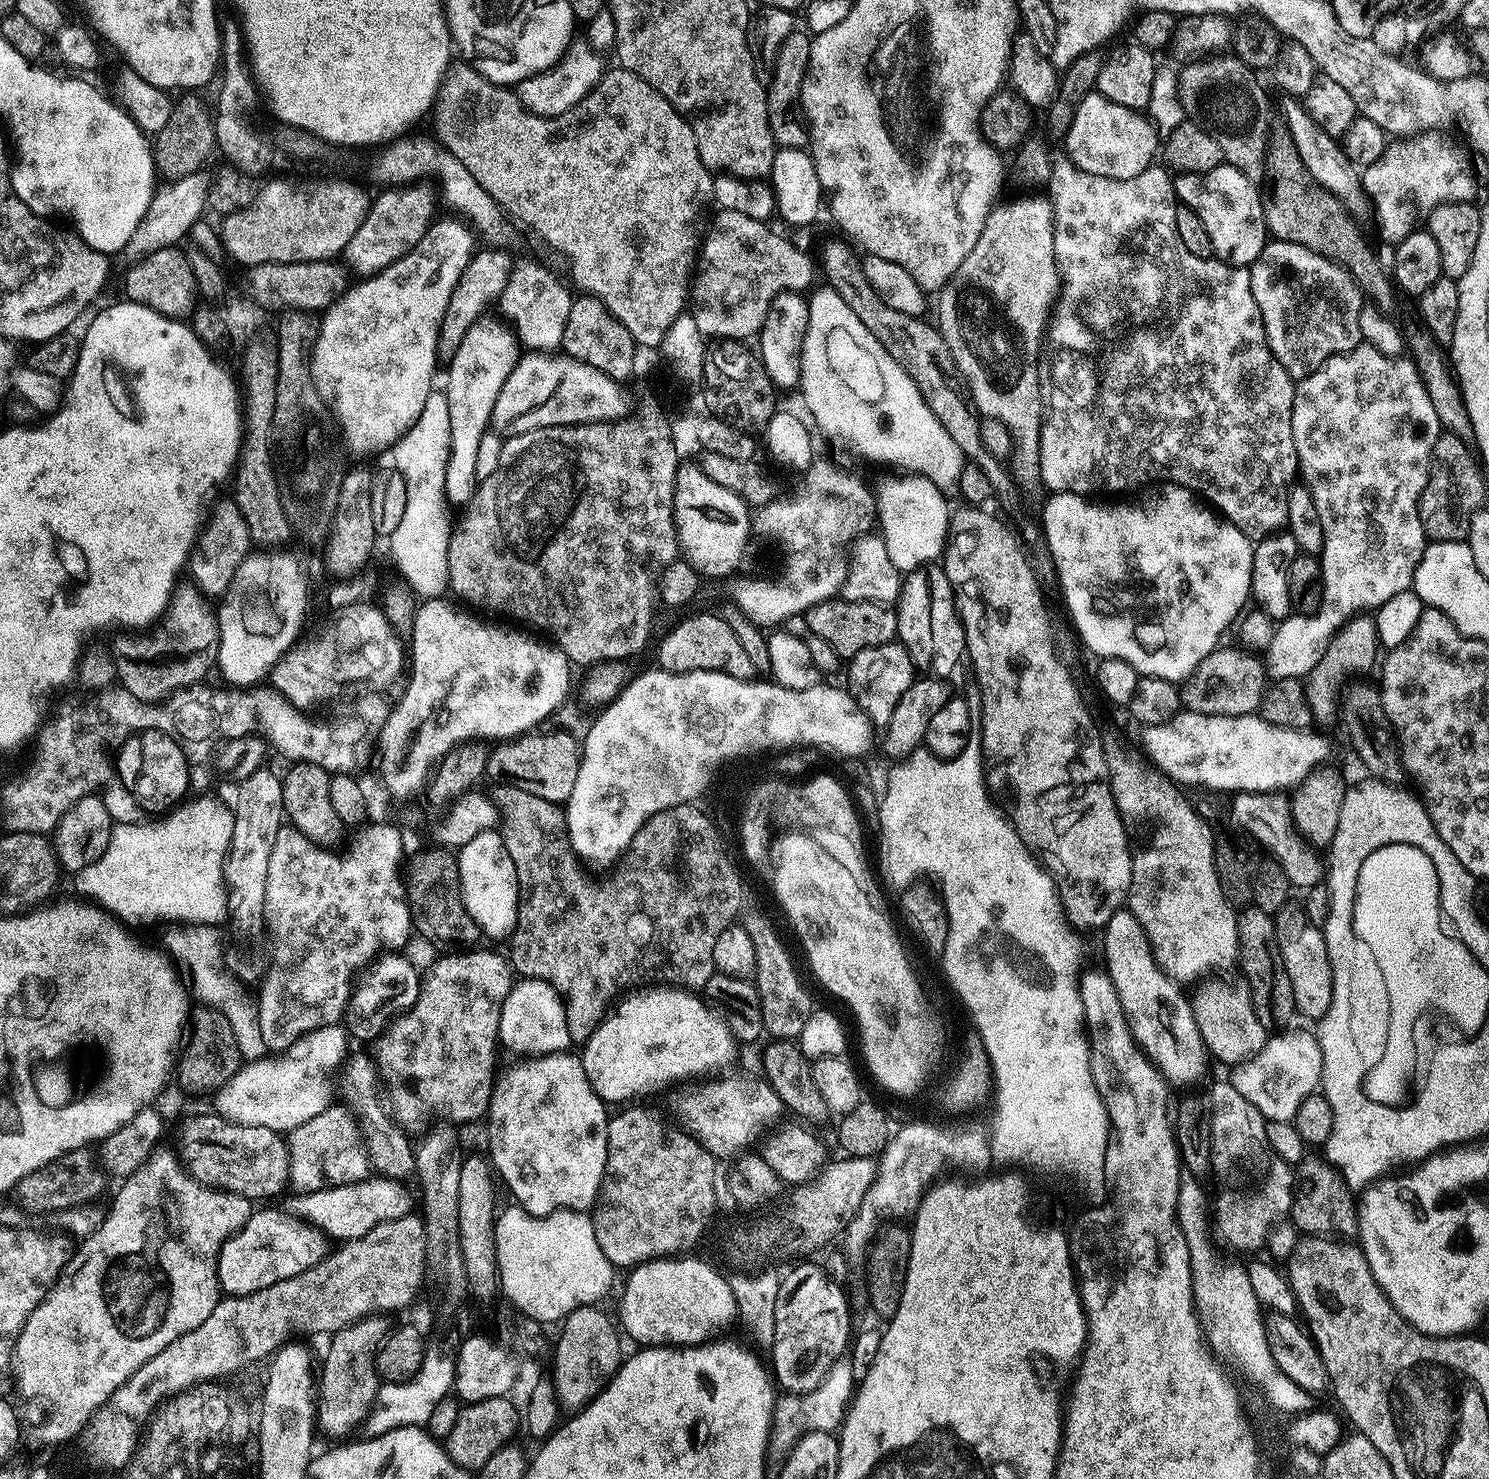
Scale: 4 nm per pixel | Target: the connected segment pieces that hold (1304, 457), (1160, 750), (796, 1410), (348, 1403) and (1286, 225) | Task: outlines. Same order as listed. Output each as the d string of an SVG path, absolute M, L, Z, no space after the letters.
M1362 342L1354 350L1331 356L1321 368L1314 370L1314 374L1295 381L1295 386L1292 429L1294 430L1296 462L1299 475L1302 477L1303 487L1307 488L1308 493L1311 494L1314 506L1318 510L1318 518L1322 522L1324 549L1320 551L1318 559L1320 561L1320 577L1324 580L1324 593L1320 599L1318 610L1312 615L1293 614L1287 620L1279 621L1275 625L1268 651L1262 656L1267 675L1272 680L1285 680L1286 678L1300 680L1307 677L1308 673L1314 670L1314 666L1318 666L1322 654L1326 654L1326 646L1330 646L1334 634L1343 624L1347 623L1348 620L1355 619L1358 615L1375 613L1376 609L1382 606L1382 602L1390 602L1390 598L1394 598L1394 594L1402 594L1411 589L1414 570L1418 566L1426 547L1424 527L1420 521L1420 495L1426 486L1428 463L1430 462L1430 454L1434 450L1434 442L1442 435L1438 414L1434 414L1434 406L1430 403L1424 383L1411 359L1404 356L1387 356L1382 354L1382 350L1374 350L1374 346L1369 344Z
M1181 710L1170 722L1149 724L1143 729L1143 755L1159 768L1169 780L1177 785L1201 784L1212 788L1216 794L1235 794L1238 792L1274 792L1292 790L1301 784L1306 774L1323 765L1328 756L1328 744L1313 730L1283 728L1266 722L1259 716L1215 716Z
M841 1358L834 1362L834 1366L825 1374L822 1383L814 1390L781 1395L775 1406L772 1407L767 1447L787 1450L797 1440L801 1440L807 1432L835 1433L844 1423L848 1405L852 1403L856 1383L857 1381L851 1373L850 1360Z
M384 1314L368 1315L331 1337L332 1345L328 1348L328 1361L324 1364L322 1376L324 1400L322 1396L318 1420L332 1432L340 1432L356 1423L359 1425L376 1401L376 1393L382 1383L376 1367L376 1355L390 1332L387 1318Z
M1286 127L1279 128L1277 132L1276 129L1269 131L1266 137L1262 175L1264 189L1260 194L1269 237L1306 246L1306 250L1314 250L1335 264L1340 264L1350 273L1369 301L1384 312L1391 313L1396 304L1393 283L1389 275L1387 278L1384 274L1371 246L1364 241L1356 225L1359 223L1345 210L1343 202L1330 194L1330 190L1314 182L1310 170L1302 166L1302 158L1298 158L1298 146L1294 146L1294 138Z

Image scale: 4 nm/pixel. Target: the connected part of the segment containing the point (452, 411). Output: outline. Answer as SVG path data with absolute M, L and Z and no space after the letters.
M491 314L477 319L466 330L457 353L447 365L444 393L449 407L452 454L447 462L446 488L449 503L454 506L467 505L476 489L474 467L478 445L491 425L499 391L520 357L519 337L515 329L507 321L500 320Z

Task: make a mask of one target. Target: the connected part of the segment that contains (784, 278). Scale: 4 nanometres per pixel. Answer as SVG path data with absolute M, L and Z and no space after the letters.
M719 209L698 254L690 286L690 315L694 317L698 330L706 338L749 339L755 337L764 324L770 302L783 291L805 291L816 274L810 254L797 248L787 235L780 235L765 221L747 217L736 210Z

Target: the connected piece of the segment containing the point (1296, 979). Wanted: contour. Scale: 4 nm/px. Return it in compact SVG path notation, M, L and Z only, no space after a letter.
M1292 906L1280 909L1275 917L1276 937L1278 938L1278 950L1282 954L1282 962L1286 966L1286 974L1290 974L1290 987L1294 989L1294 1002L1297 1013L1301 1017L1312 1022L1320 1021L1330 1010L1330 1002L1334 994L1334 978L1330 958L1326 950L1326 942L1323 935L1300 936L1300 927L1305 927L1306 920L1303 915L1298 914Z

